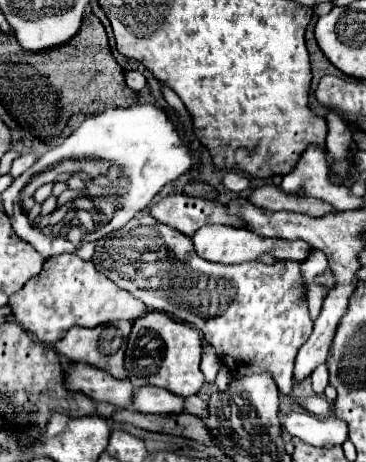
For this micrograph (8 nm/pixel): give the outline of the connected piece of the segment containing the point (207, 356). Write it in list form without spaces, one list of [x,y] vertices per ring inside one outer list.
[[[203,353],[201,371],[203,371],[203,375],[205,375],[205,379],[207,379],[209,383],[213,383],[213,381],[215,381],[217,365],[221,365],[221,363],[219,363],[219,359],[217,359],[217,355],[215,355],[215,353]]]

